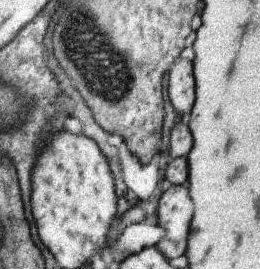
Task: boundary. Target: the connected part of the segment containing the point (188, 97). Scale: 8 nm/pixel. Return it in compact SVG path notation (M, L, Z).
M183 59L168 71L168 90L175 111L190 114L195 101L195 76L192 61Z

